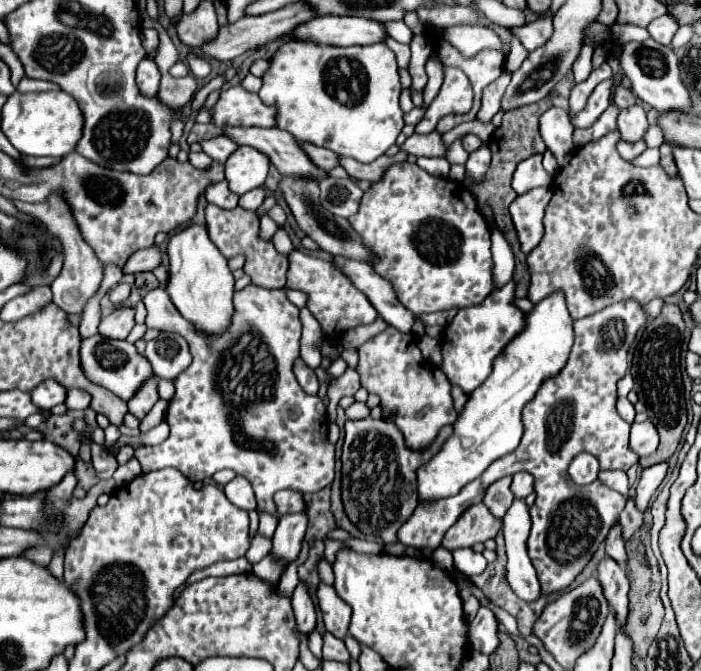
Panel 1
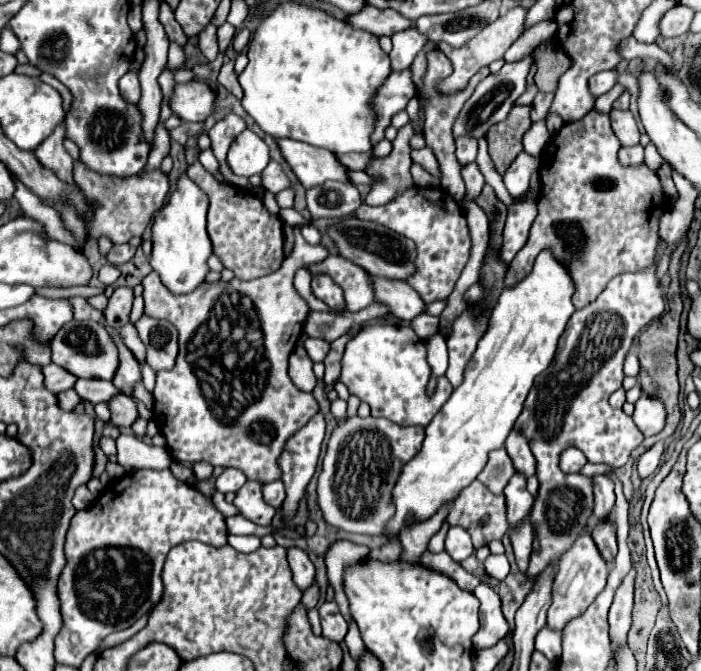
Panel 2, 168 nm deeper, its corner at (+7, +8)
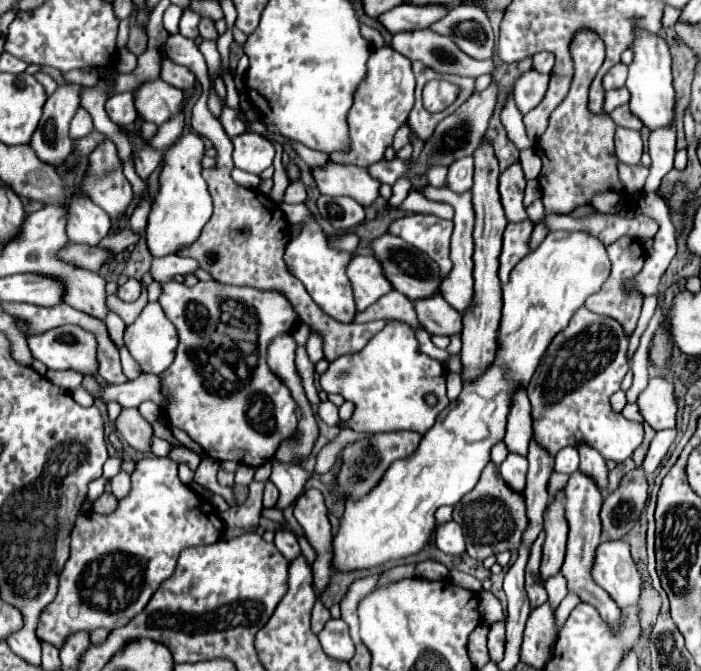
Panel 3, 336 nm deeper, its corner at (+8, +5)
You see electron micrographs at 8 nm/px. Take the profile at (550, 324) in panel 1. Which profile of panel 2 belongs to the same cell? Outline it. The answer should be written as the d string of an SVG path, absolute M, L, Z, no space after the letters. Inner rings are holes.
M548 248L538 254L532 272L522 282L502 292L492 308L488 330L468 362L464 382L426 428L420 452L400 470L392 492L396 512L388 520L386 536L398 536L402 528L428 520L442 506L454 502L484 470L488 454L504 448L504 440L522 412L534 378L550 366L558 338L576 312L572 304L574 292L576 288L568 268Z

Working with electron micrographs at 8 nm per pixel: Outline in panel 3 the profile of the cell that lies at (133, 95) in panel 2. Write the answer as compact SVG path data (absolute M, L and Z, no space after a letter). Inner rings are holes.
M125 91L125 93L115 93L107 105L105 105L109 117L113 123L117 125L125 125L125 127L131 127L133 121L137 119L137 111L135 111L135 99L133 99L133 93L131 91Z

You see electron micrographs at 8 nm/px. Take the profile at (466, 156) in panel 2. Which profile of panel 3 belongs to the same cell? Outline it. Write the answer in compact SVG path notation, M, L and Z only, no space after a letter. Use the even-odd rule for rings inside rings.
M463 157L453 161L447 173L447 187L451 191L463 193L469 191L471 185L473 185L473 157Z

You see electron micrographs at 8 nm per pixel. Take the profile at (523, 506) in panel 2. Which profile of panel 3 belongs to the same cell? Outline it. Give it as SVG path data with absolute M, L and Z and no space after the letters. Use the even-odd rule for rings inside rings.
M509 453L507 459L501 463L499 467L499 473L503 477L503 481L507 483L509 489L513 489L515 493L523 493L523 485L525 485L525 479L527 479L527 459L525 457L519 457L515 453Z

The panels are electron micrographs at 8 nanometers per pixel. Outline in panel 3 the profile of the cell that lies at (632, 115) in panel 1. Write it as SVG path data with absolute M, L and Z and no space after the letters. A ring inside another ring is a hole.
M617 127L617 131L615 131L615 153L617 153L619 161L623 161L627 165L639 163L641 153L643 153L643 143L641 143L639 131L627 129L627 127Z

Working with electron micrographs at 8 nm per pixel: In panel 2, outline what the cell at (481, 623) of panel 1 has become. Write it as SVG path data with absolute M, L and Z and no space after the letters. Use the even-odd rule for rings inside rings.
M488 584L476 586L474 596L480 600L480 630L472 642L476 650L490 648L508 634L510 626L502 614L498 594Z

